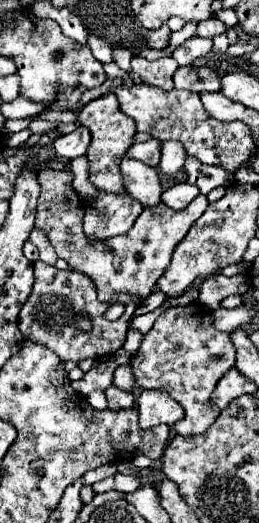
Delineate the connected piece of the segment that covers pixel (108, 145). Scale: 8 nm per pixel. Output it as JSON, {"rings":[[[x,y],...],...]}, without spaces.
{"rings":[[[106,93],[90,103],[86,103],[80,111],[78,111],[78,121],[90,129],[92,135],[92,143],[88,147],[86,159],[88,159],[88,179],[90,183],[96,185],[96,189],[106,191],[106,193],[124,193],[124,185],[122,185],[122,175],[120,175],[120,159],[126,155],[128,147],[134,143],[134,133],[136,133],[136,123],[124,115],[118,107],[116,95],[114,93]]]}

